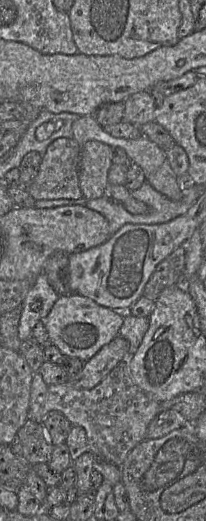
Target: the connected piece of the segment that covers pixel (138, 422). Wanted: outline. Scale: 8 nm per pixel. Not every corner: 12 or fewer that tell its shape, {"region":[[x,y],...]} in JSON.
{"region":[[128,359],[92,389],[31,382],[28,419],[59,411],[97,460],[121,467],[160,403]]}

